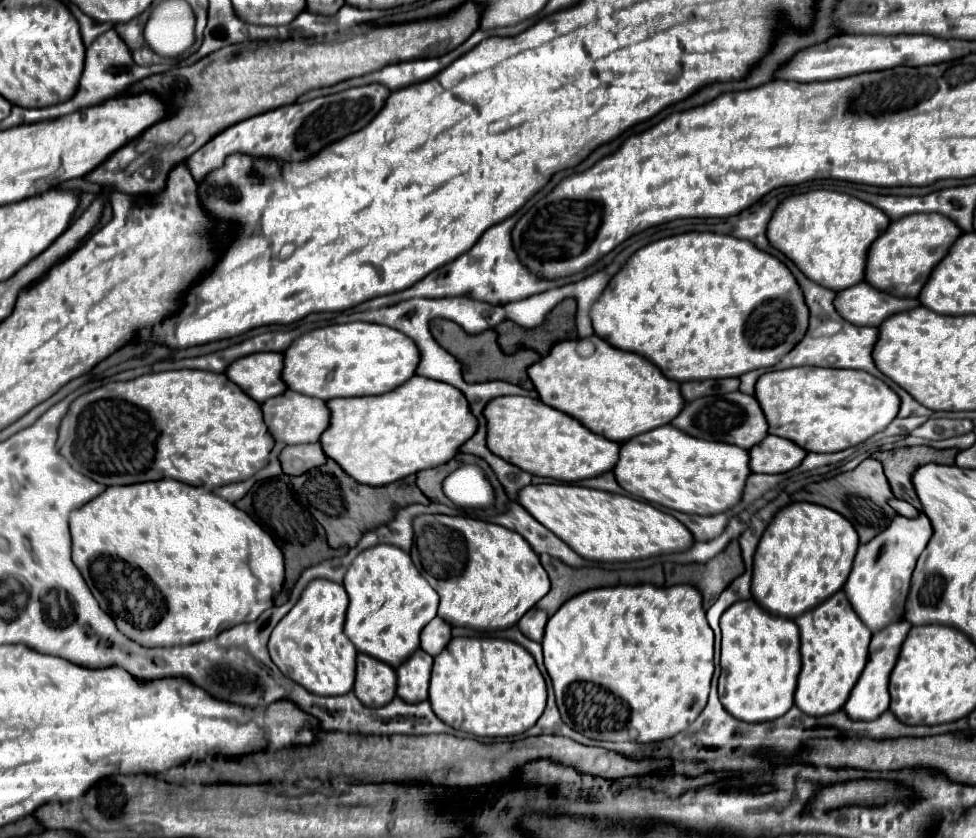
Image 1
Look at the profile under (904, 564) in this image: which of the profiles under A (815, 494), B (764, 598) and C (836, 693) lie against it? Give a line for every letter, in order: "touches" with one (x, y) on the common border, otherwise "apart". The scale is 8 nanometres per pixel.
A: touches (880, 532)
B: touches (851, 567)
C: touches (856, 612)

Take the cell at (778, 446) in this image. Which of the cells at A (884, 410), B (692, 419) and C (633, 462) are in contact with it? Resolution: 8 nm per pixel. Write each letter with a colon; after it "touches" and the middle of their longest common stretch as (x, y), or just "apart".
A: touches (789, 439)
B: touches (757, 443)
C: touches (749, 461)

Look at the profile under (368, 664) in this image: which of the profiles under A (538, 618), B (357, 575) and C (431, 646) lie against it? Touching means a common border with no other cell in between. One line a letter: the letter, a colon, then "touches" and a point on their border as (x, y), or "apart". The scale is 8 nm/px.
A: apart
B: touches (377, 659)
C: apart

